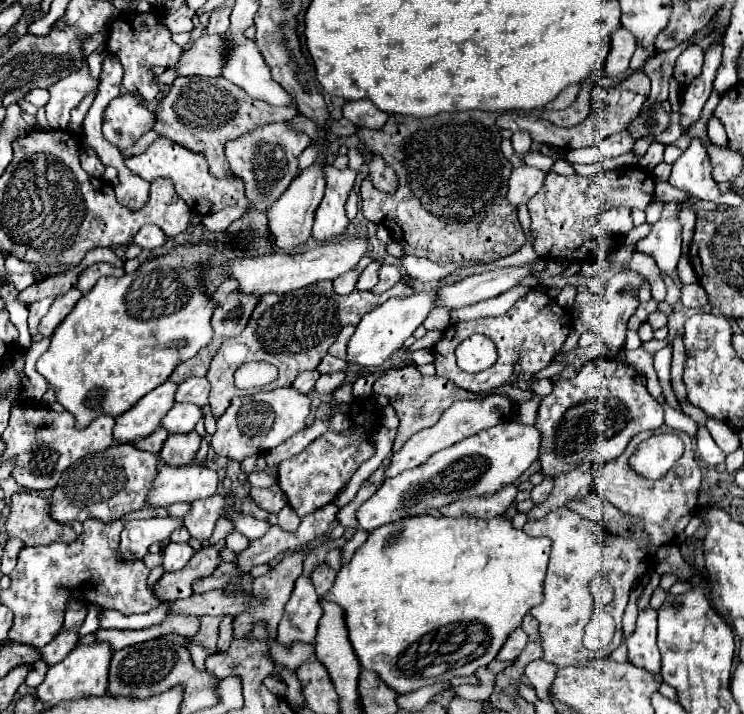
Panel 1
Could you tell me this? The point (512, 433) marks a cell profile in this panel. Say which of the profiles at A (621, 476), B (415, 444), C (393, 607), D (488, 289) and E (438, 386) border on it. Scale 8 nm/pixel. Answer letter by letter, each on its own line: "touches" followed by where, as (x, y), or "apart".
A: apart
B: touches (448, 447)
C: touches (397, 519)
D: apart
E: apart

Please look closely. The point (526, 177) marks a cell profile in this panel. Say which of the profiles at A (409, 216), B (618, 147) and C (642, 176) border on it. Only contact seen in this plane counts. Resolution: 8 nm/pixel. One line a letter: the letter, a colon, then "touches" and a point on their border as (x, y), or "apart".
A: touches (507, 190)
B: apart
C: touches (539, 188)

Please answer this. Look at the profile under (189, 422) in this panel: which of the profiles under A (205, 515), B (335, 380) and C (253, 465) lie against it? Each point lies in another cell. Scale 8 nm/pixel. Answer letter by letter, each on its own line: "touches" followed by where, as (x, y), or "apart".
A: apart
B: apart
C: apart

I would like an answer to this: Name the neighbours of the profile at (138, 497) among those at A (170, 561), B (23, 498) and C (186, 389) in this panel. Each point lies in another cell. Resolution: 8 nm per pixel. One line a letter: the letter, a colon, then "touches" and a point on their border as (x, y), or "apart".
A: apart
B: touches (54, 519)
C: apart

